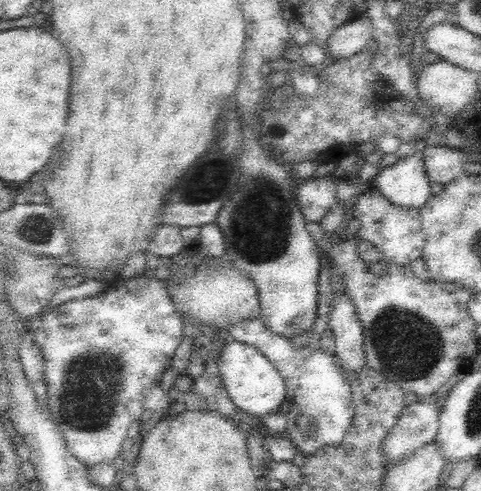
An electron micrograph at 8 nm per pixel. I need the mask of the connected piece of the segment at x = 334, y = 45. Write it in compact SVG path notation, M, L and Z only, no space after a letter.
M362 14L356 19L339 25L328 39L325 52L330 60L342 60L358 54L373 40L374 25Z

